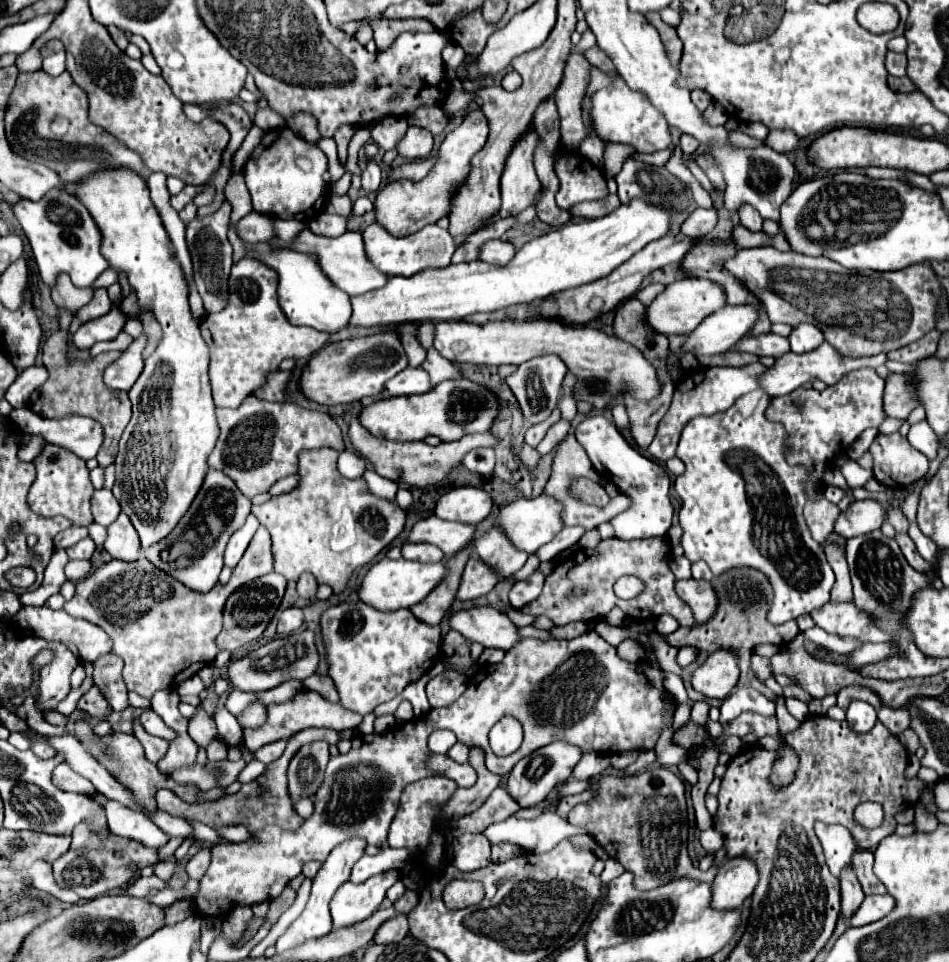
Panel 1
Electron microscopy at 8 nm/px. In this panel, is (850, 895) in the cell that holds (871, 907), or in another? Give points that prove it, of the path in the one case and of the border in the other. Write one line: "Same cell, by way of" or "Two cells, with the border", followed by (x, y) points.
Two cells, with the border (848, 922), (850, 921), (850, 918), (853, 916), (853, 913), (857, 909), (859, 909), (861, 903), (863, 903), (866, 896)

